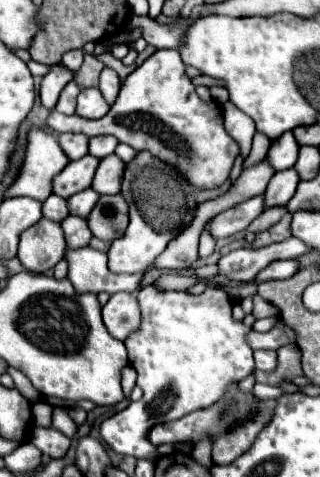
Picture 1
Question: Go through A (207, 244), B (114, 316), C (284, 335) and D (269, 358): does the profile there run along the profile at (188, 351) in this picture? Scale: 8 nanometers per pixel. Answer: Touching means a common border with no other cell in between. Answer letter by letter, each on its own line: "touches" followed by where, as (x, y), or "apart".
A: apart
B: touches (140, 320)
C: touches (247, 341)
D: touches (254, 360)

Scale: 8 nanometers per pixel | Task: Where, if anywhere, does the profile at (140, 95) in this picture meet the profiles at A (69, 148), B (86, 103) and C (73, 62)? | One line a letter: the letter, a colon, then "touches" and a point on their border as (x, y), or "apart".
A: touches (74, 132)
B: touches (94, 118)
C: apart

